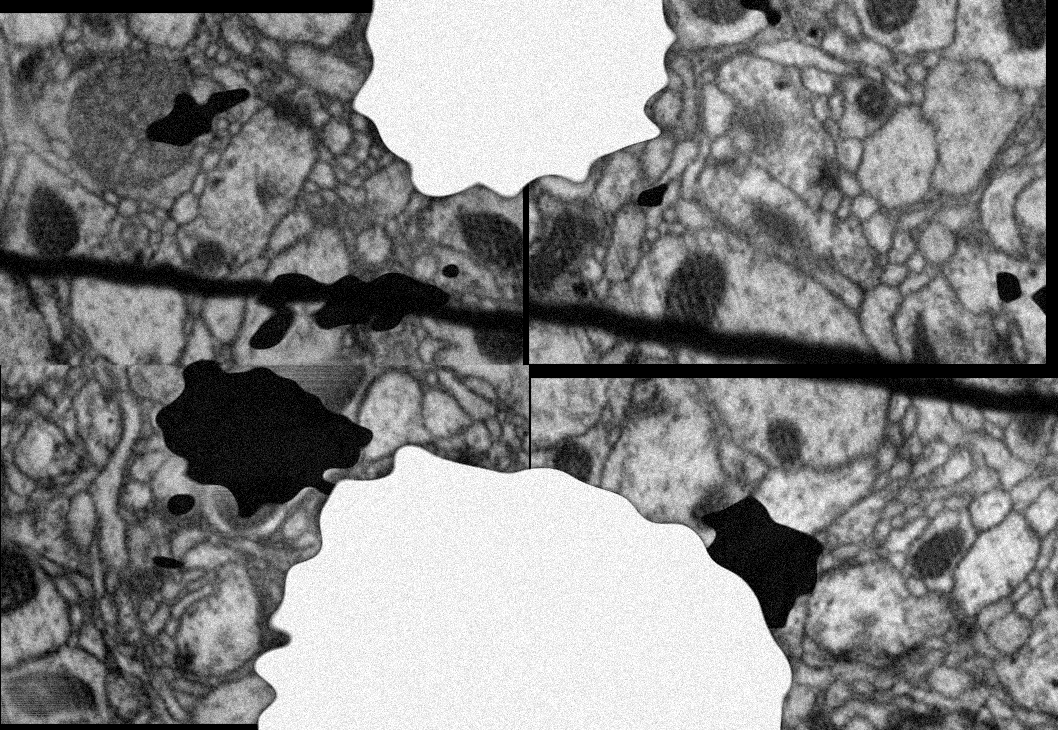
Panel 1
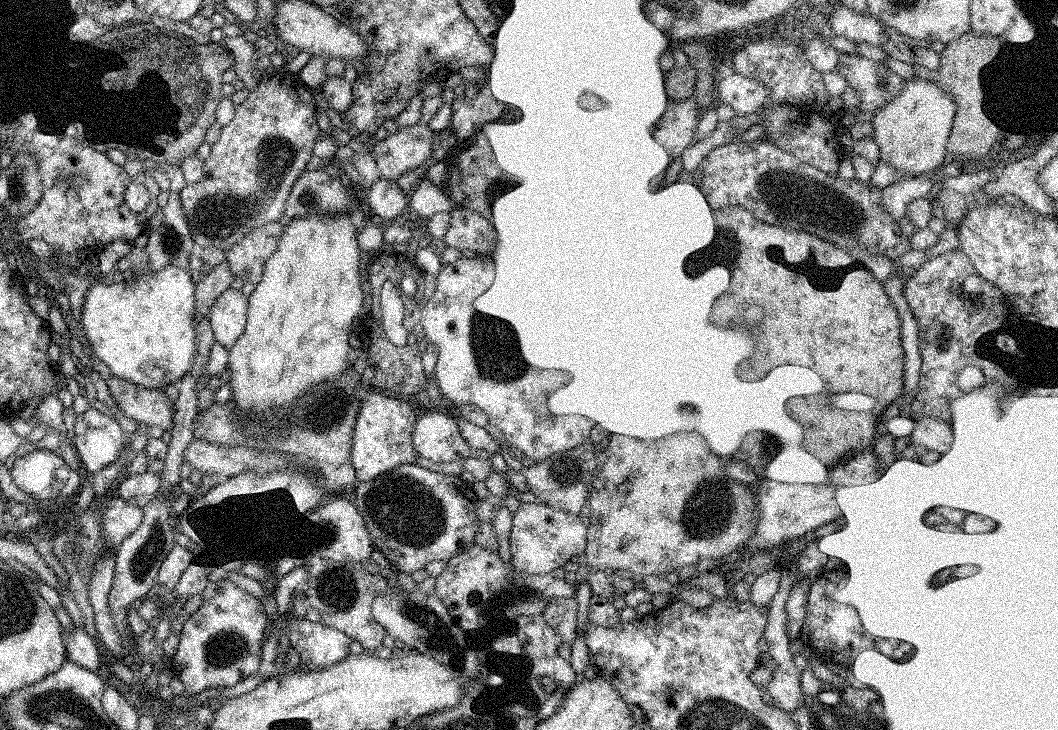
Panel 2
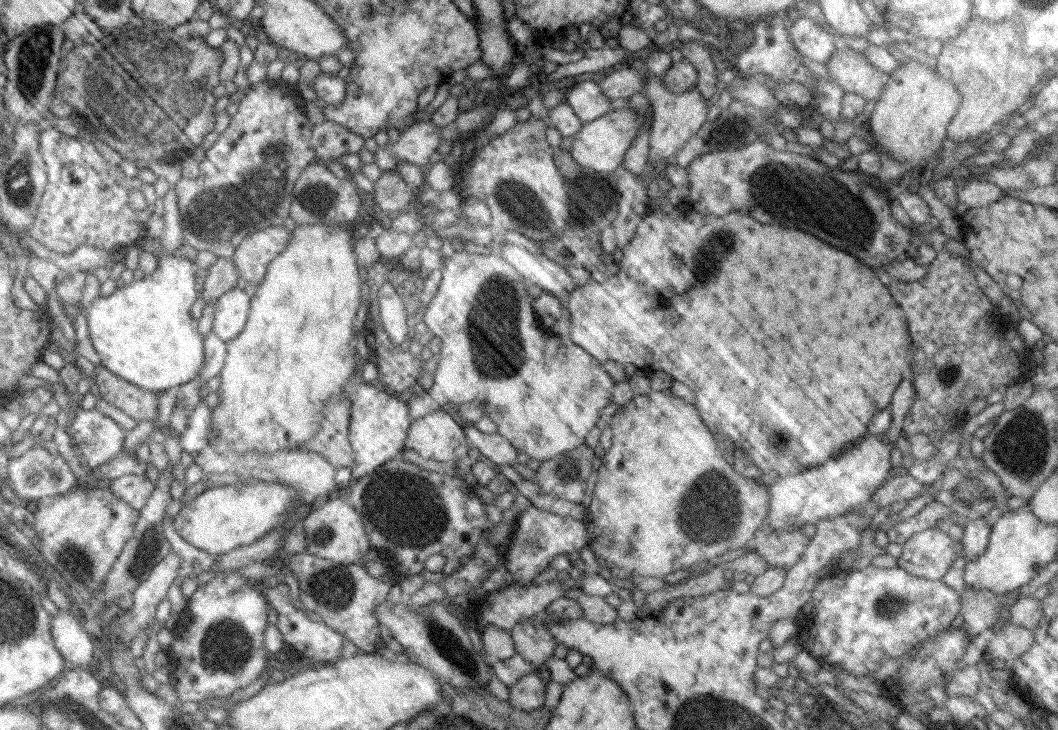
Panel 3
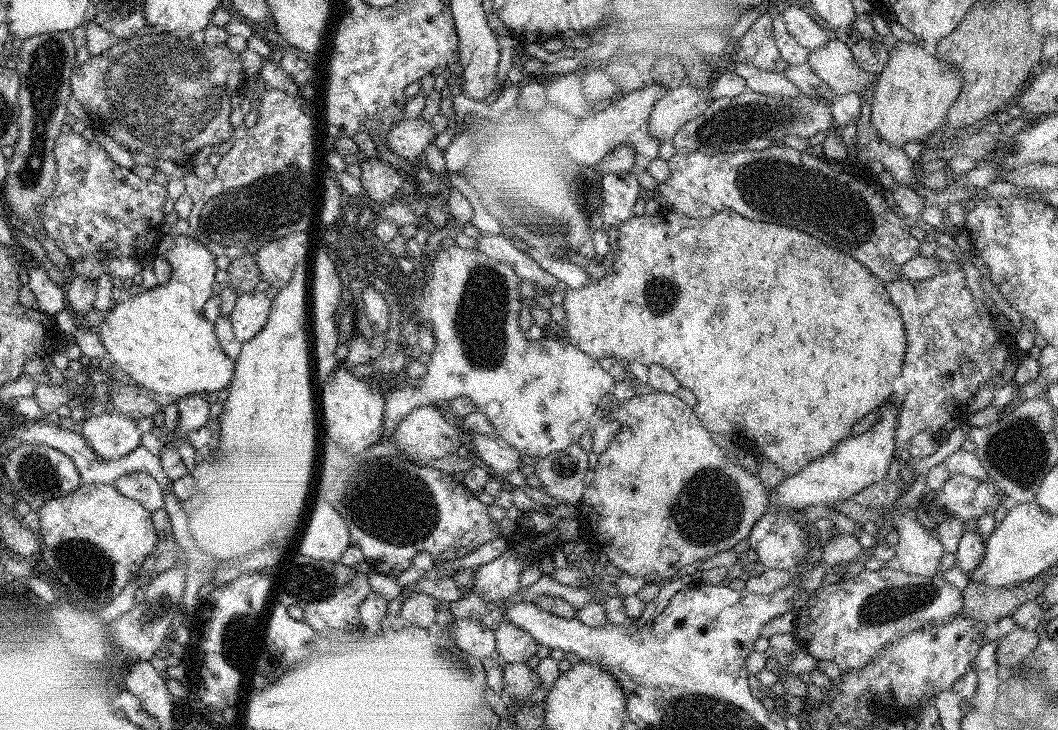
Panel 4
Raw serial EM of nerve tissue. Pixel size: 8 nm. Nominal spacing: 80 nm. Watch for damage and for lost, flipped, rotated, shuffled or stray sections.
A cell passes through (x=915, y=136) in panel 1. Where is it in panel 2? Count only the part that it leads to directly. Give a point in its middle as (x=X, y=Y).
(x=912, y=130)

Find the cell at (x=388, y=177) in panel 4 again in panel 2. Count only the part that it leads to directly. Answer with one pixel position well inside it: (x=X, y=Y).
(x=386, y=199)

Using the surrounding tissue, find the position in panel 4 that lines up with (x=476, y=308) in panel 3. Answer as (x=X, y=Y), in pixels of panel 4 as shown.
(x=465, y=306)

